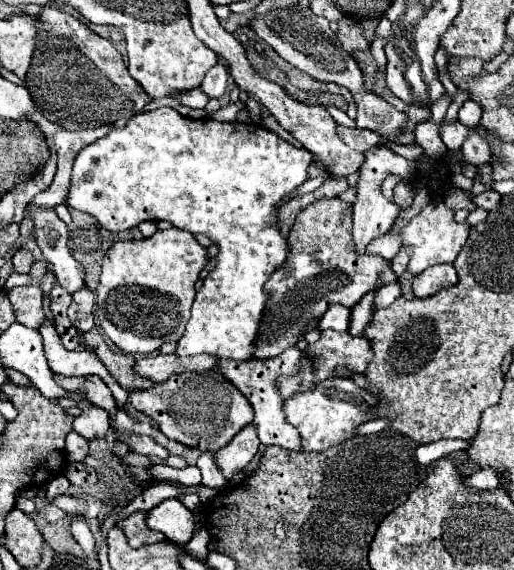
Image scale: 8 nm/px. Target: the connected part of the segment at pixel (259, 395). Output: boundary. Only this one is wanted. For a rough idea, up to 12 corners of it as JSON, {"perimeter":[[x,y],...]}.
{"perimeter":[[298,347],[268,361],[216,367],[250,401],[260,443],[300,451],[280,375],[300,373]]}

